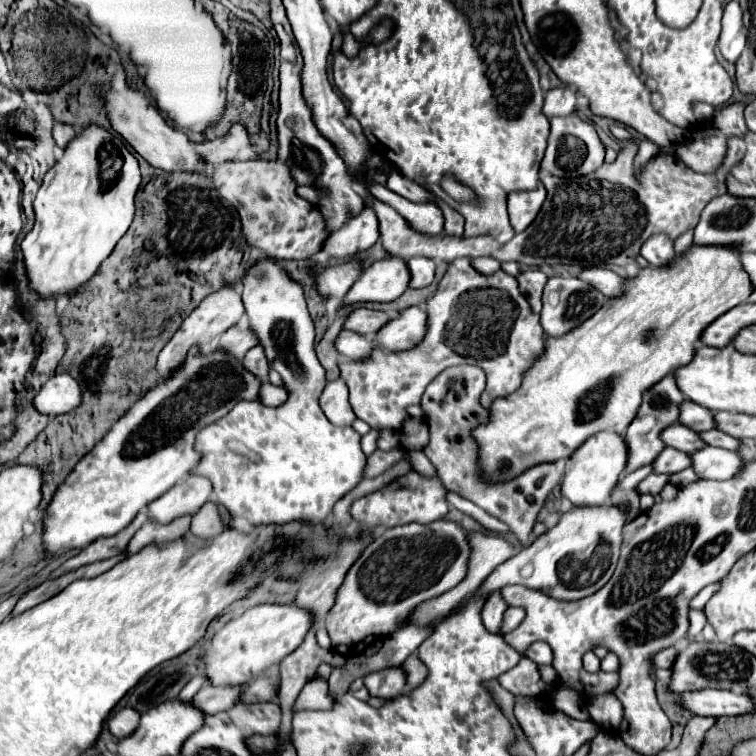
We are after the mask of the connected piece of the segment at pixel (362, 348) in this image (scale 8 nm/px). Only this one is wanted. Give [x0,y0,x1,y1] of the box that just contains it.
[336,330,378,360]

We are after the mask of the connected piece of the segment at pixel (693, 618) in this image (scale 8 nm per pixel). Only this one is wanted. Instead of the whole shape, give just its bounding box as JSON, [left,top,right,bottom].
[688,610,706,638]

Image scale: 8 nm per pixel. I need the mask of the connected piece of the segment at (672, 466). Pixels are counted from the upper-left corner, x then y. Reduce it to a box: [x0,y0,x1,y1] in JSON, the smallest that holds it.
[652,448,692,474]

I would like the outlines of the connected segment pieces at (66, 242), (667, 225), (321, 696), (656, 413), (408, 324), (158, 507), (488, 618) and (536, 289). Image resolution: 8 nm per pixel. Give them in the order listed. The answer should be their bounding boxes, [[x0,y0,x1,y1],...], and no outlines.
[[20,126,140,298],[360,138,746,266],[292,676,332,712],[626,374,686,470],[376,306,428,350],[150,474,212,522],[482,592,508,633],[516,268,548,314]]

